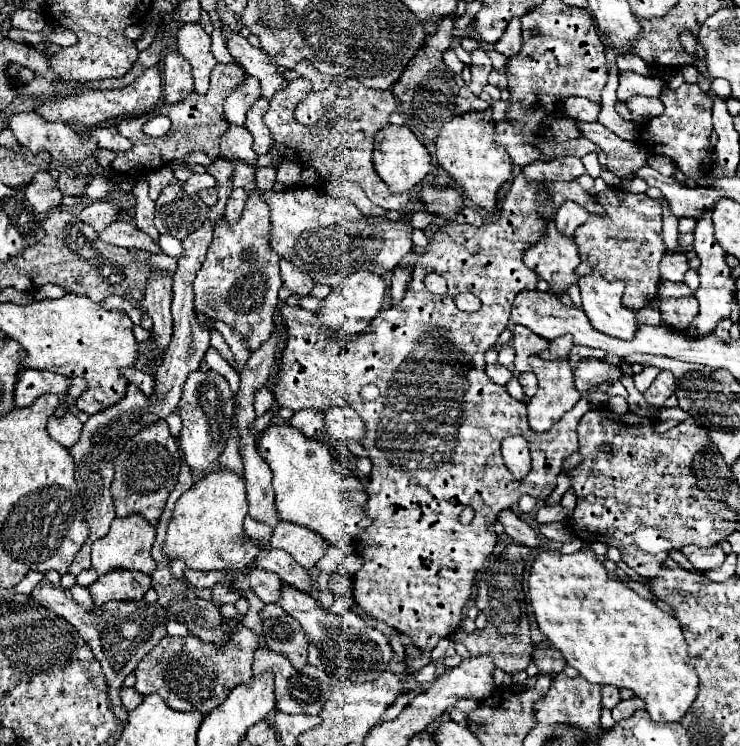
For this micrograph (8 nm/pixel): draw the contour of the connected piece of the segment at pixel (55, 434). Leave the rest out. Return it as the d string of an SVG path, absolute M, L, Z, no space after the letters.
M65 411L61 417L51 417L51 421L47 423L47 431L57 443L61 443L63 447L71 447L79 439L81 421L71 411Z

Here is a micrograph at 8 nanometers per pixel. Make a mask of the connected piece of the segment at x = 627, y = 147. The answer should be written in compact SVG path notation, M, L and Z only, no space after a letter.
M577 119L571 121L577 125L583 137L601 147L601 151L607 155L607 169L617 177L633 175L647 163L647 149L643 149L643 145L639 145L637 141L625 141L601 123L583 123Z

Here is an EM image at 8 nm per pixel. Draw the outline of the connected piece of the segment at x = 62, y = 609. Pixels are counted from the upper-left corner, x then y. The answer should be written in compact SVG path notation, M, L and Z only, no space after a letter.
M43 579L31 591L31 599L35 603L47 607L49 611L57 613L65 621L69 621L79 631L79 635L89 643L89 647L93 649L93 653L99 659L103 673L107 677L109 697L111 697L115 715L121 719L121 723L125 723L127 711L121 707L121 701L119 701L121 683L129 673L133 673L137 663L161 641L161 637L167 635L165 609L157 601L147 603L145 599L139 599L139 601L107 601L103 607L95 607L95 611L87 611L73 599L69 589L65 589L61 585L53 585L47 579Z

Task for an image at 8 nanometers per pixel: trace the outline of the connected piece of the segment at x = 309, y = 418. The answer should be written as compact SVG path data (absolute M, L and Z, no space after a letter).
M307 409L307 411L295 411L291 425L295 425L299 431L303 431L305 437L317 437L323 433L323 411L321 409Z

